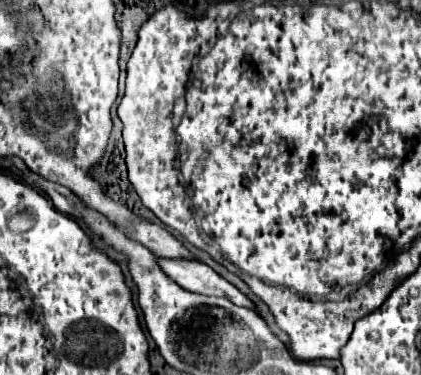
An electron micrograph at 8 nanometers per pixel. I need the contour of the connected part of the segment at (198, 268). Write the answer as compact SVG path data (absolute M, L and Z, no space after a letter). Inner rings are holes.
M157 256L157 264L173 282L177 282L181 288L185 288L189 292L197 292L197 294L201 292L207 296L223 296L223 298L229 298L231 302L235 302L237 306L255 308L251 304L251 300L245 294L241 294L231 282L227 282L213 268L209 268L207 264L203 264L199 260Z

